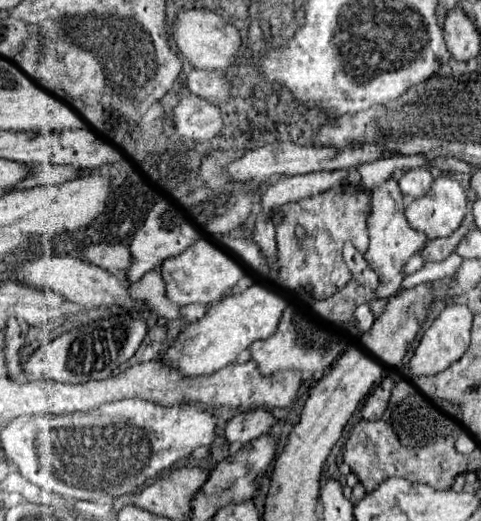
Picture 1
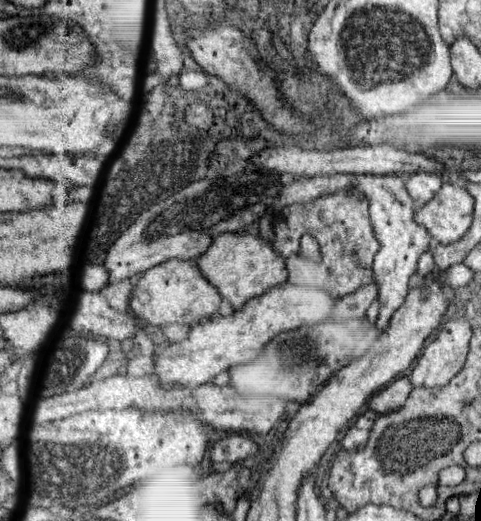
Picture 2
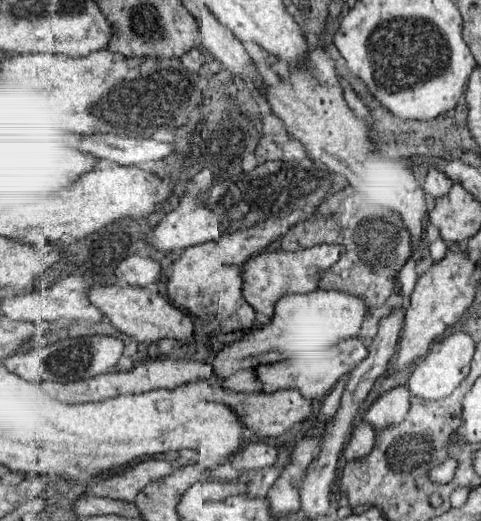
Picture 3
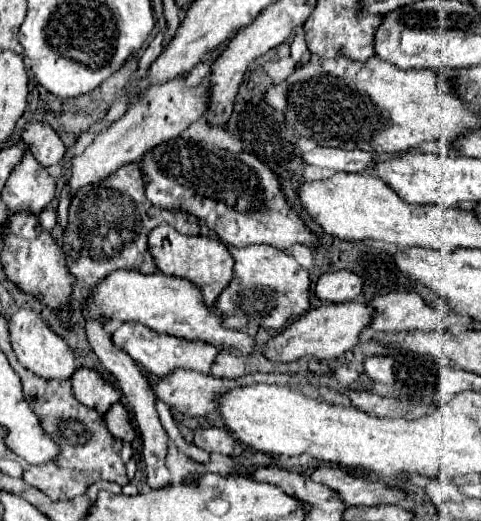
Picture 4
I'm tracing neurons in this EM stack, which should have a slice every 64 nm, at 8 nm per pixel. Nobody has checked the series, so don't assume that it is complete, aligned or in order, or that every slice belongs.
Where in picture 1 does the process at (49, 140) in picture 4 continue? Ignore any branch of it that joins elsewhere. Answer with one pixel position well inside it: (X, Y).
(414, 183)

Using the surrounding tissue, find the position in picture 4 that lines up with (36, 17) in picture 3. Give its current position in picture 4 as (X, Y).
(457, 31)

